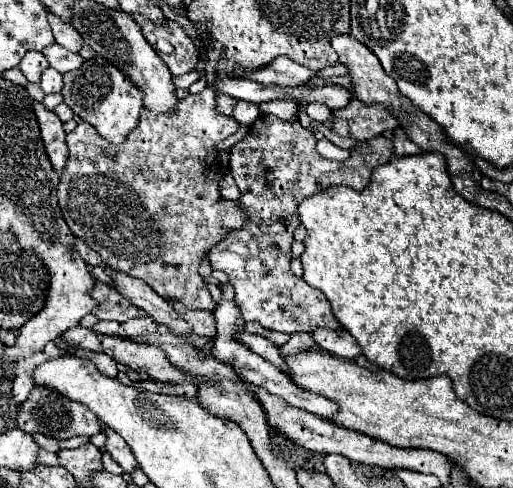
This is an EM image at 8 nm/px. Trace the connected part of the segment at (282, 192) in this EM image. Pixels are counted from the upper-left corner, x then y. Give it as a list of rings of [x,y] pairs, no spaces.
[[[265,113],[255,119],[247,137],[231,147],[229,159],[231,175],[241,191],[239,203],[249,213],[249,227],[227,235],[223,243],[217,243],[213,251],[209,251],[209,263],[213,259],[213,269],[229,275],[229,283],[235,289],[235,303],[243,319],[259,321],[263,327],[283,333],[309,333],[315,327],[341,327],[333,317],[327,299],[307,285],[305,279],[295,277],[289,267],[293,233],[301,223],[297,215],[299,203],[329,185],[365,189],[371,171],[393,157],[393,143],[381,135],[357,143],[351,149],[351,157],[343,163],[323,159],[317,153],[315,143],[317,139],[313,131],[305,129],[299,119],[283,121]]]

